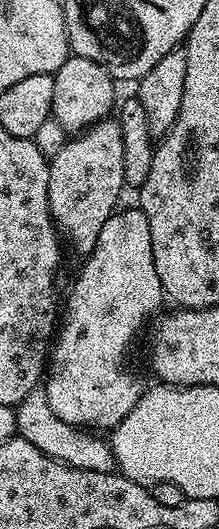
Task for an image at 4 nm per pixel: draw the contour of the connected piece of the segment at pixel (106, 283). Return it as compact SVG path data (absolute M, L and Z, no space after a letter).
M133 205L130 211L114 211L103 229L99 229L93 252L82 263L85 264L69 291L69 300L63 303L63 318L51 343L43 390L60 420L69 422L71 426L105 433L117 427L139 401L143 384L131 372L125 371L125 358L129 355L129 346L144 329L145 322L147 327L162 310L163 292L159 285L159 273L155 273L155 257L151 253L151 225L147 225L147 217L140 206Z

